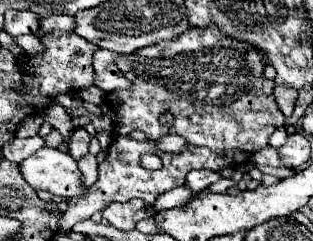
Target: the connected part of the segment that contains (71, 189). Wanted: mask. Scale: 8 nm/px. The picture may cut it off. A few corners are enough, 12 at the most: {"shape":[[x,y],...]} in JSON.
{"shape":[[37,150],[19,168],[33,190],[65,198],[85,192],[77,162]]}

